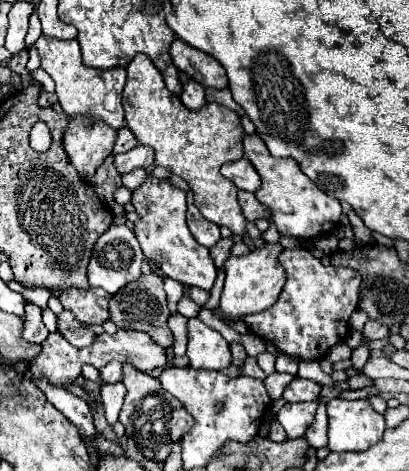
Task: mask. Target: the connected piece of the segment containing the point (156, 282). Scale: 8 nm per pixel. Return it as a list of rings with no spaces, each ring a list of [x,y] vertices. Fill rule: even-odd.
[[[156,273],[142,275],[140,279],[124,285],[120,289],[120,293],[112,295],[112,299],[110,299],[110,321],[114,321],[118,325],[118,329],[144,331],[164,349],[174,345],[174,337],[166,325],[168,317],[170,317],[170,311],[168,311],[166,293],[164,293],[164,281]]]

